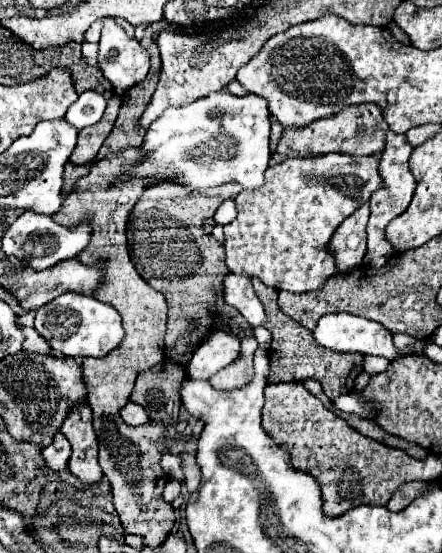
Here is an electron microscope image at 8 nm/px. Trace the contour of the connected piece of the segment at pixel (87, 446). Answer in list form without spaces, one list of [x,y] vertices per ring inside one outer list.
[[[88,406],[74,408],[62,426],[62,434],[72,444],[68,470],[86,486],[102,482],[104,474],[98,466],[98,438],[92,428],[92,410]]]

